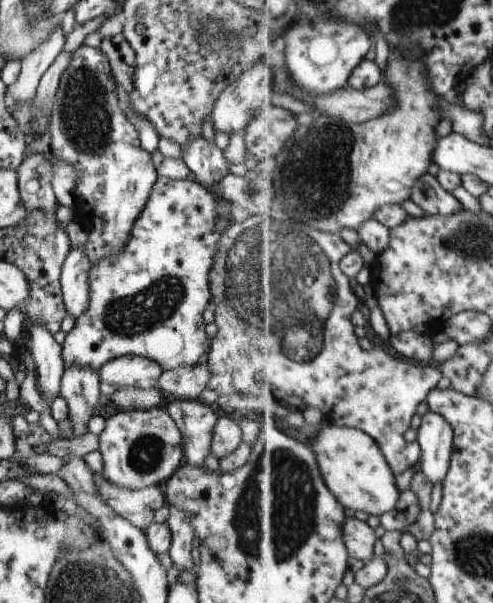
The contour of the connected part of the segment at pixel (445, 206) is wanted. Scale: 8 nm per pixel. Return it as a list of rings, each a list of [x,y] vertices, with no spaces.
[[[427,173],[422,176],[415,185],[413,200],[427,212],[431,214],[457,214],[461,210],[465,210],[465,206],[453,196],[439,180],[438,176]]]

